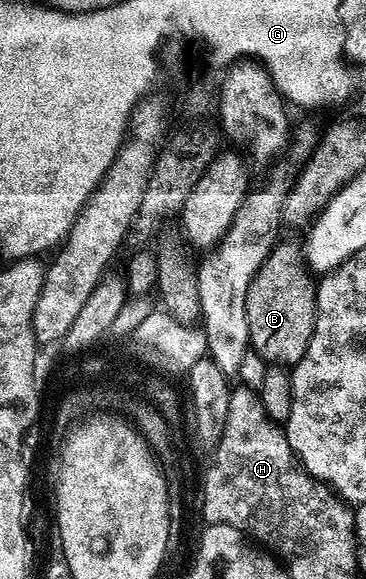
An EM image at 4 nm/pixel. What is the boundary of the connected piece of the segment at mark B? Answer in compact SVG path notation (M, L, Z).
M285 241L282 245L273 245L247 287L246 313L247 327L250 328L249 344L267 363L292 367L305 358L317 322L317 286L300 244L297 246L293 241Z

